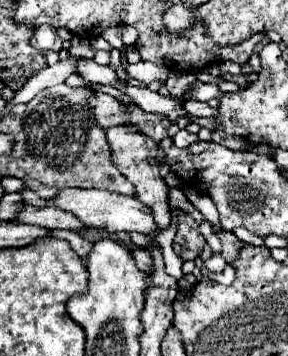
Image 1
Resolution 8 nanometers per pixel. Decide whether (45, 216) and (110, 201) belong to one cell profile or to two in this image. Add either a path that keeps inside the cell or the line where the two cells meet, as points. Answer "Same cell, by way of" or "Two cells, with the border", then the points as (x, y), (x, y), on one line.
Two cells, with the border (48, 205), (73, 213), (73, 215), (76, 215), (89, 227)

